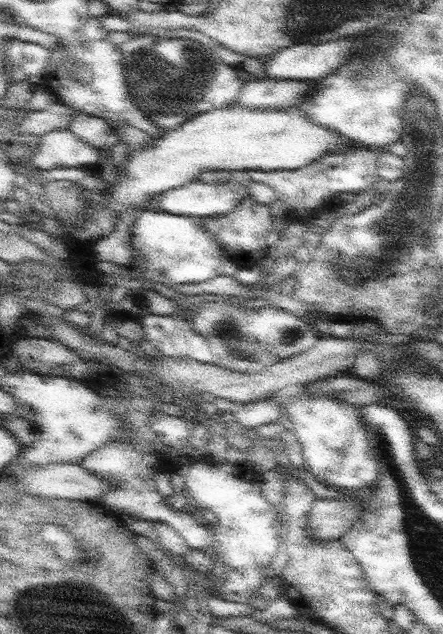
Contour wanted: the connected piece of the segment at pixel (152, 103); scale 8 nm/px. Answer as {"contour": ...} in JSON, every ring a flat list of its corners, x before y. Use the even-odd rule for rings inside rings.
{"contour":[[145,33,131,36,119,48,133,102,164,132,179,128,203,112,231,107,244,87,246,78,240,69,225,64,210,48,191,39,162,39]]}

